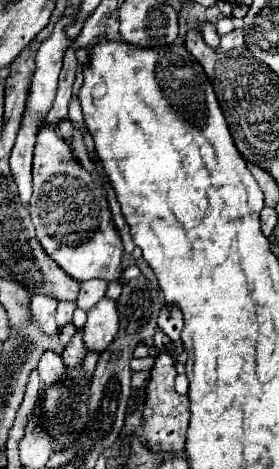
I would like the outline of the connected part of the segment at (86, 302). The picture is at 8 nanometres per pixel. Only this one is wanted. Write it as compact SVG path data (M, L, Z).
M101 279L81 283L81 291L79 291L79 297L77 297L77 307L81 307L83 311L93 309L93 305L97 305L105 297L105 289L107 289L107 281L101 281Z

